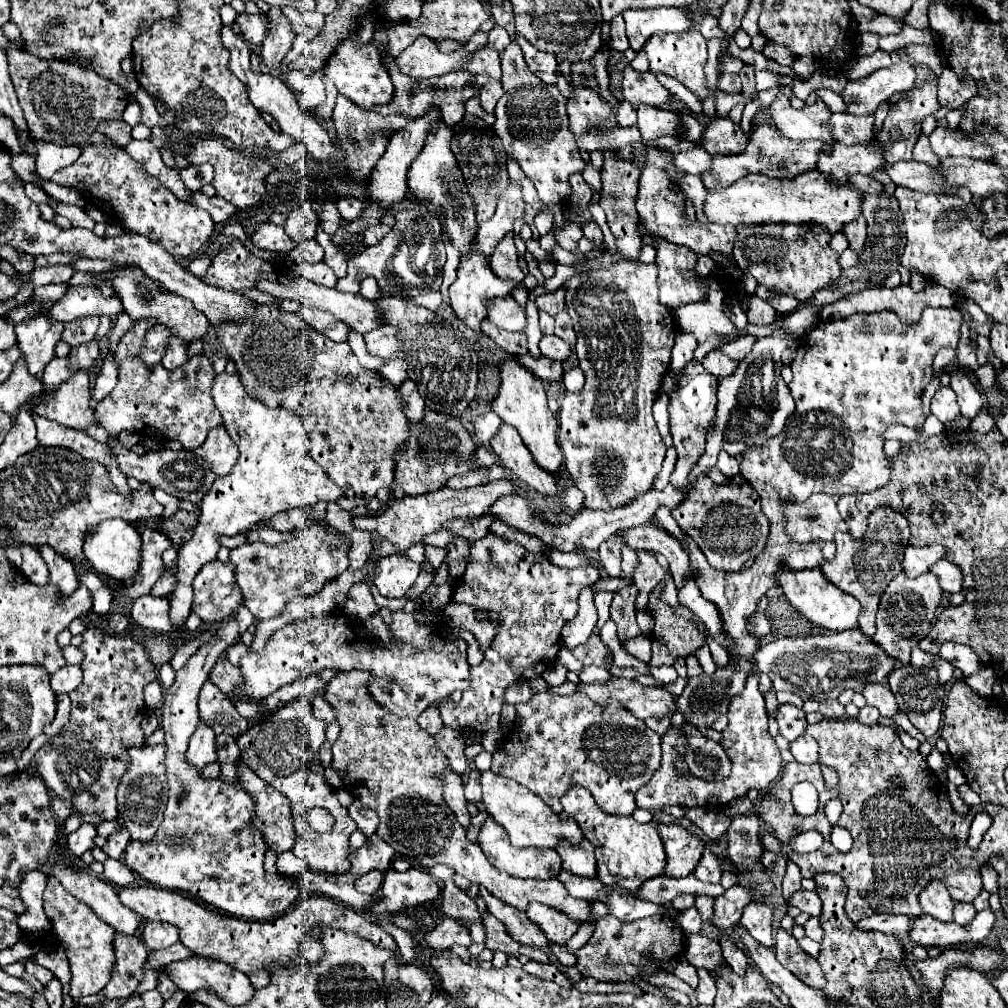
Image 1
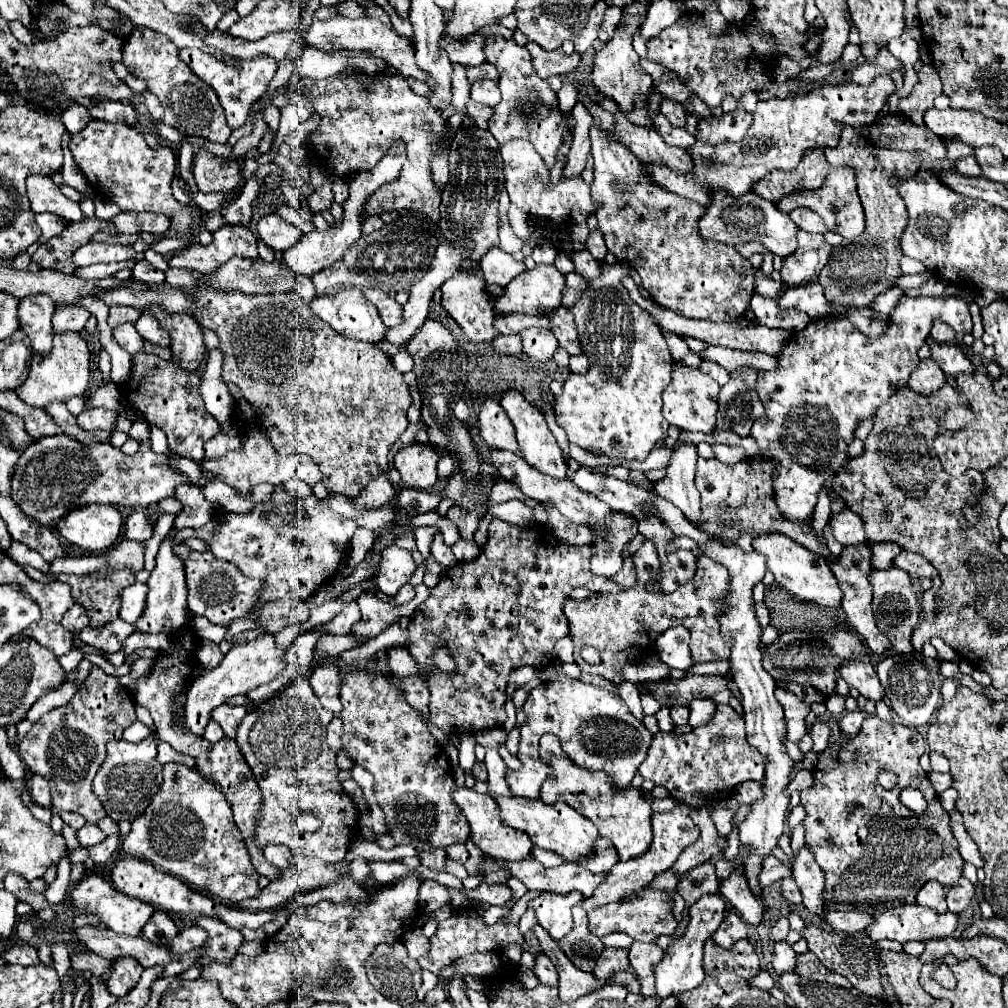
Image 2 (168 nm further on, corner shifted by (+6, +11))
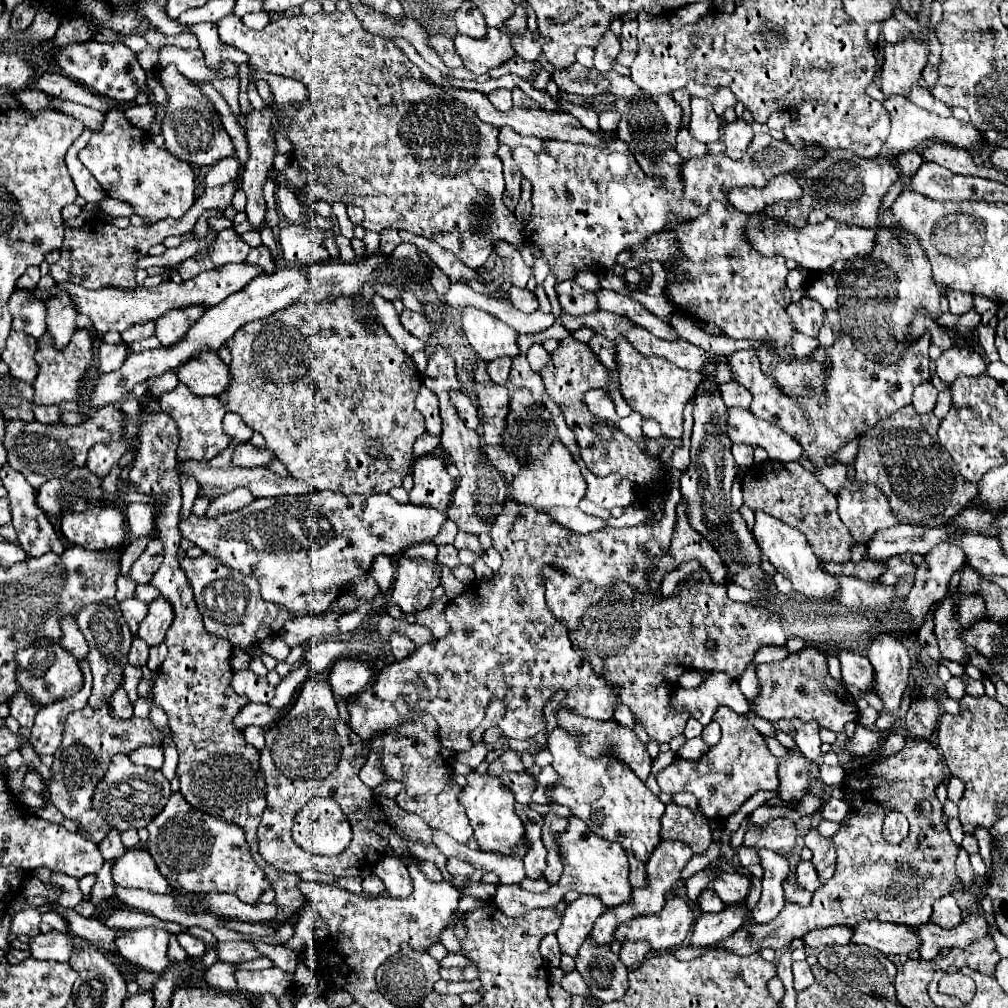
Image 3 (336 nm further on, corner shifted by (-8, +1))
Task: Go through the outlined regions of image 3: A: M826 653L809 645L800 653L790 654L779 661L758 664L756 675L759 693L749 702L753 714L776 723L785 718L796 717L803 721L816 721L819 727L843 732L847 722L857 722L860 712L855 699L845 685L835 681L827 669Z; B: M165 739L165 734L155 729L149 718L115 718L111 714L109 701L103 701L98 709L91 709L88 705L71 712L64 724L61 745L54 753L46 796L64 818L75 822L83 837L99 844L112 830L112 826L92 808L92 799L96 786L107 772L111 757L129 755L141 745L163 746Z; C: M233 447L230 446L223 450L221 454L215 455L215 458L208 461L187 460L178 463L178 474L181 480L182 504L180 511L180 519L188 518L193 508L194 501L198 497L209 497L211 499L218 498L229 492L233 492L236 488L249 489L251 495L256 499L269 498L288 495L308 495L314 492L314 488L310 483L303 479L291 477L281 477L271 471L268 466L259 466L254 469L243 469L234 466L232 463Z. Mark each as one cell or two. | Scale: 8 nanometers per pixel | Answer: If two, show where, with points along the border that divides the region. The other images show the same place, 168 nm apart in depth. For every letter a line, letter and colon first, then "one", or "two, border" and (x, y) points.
A: one
B: one
C: two, border (180, 475), (184, 473), (194, 477), (198, 484), (197, 494), (199, 496)

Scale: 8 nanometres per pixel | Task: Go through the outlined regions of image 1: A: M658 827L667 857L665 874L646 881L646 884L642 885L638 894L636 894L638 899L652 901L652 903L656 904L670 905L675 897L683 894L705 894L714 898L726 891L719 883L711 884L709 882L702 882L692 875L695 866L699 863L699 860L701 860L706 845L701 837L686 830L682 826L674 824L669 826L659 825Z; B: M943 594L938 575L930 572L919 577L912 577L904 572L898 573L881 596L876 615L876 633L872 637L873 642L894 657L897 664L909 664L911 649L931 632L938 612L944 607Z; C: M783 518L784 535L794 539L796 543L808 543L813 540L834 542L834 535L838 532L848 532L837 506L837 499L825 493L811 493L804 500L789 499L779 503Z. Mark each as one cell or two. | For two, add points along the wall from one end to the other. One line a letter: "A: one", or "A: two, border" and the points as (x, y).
A: two, border (691, 874), (678, 877), (664, 875)
B: one
C: one

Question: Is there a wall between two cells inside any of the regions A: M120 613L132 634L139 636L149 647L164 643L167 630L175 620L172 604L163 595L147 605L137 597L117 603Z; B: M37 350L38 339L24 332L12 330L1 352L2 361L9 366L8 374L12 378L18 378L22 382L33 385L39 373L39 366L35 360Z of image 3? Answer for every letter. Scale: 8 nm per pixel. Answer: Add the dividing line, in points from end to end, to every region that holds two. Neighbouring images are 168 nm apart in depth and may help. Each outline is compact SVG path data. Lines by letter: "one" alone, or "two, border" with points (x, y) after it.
A: two, border (149, 605), (144, 618), (138, 624), (138, 628), (135, 631), (136, 634)
B: one

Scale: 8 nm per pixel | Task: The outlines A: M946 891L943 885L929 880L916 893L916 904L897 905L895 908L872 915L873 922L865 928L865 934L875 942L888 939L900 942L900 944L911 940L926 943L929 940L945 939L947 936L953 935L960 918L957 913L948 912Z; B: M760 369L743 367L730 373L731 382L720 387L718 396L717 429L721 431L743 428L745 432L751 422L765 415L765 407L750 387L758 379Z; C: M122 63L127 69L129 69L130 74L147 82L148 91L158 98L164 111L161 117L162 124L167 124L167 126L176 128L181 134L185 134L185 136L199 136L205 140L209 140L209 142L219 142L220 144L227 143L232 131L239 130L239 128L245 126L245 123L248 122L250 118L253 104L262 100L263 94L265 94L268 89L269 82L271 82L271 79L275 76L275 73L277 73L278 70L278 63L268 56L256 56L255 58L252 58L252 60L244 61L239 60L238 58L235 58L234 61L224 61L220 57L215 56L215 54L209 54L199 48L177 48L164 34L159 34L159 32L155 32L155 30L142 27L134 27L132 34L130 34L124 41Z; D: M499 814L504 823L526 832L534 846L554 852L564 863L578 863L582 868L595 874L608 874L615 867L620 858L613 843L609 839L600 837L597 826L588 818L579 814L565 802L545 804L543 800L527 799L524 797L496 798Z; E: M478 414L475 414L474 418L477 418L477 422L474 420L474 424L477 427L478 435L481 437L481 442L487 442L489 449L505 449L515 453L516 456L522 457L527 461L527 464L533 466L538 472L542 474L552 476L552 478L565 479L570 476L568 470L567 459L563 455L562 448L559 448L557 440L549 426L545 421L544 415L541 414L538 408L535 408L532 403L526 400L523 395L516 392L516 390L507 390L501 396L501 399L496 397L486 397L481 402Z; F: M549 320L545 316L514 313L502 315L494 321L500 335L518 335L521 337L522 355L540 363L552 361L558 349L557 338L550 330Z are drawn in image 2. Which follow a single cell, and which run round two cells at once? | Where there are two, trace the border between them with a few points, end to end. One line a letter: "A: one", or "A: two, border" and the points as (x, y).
A: two, border (916, 904), (919, 903), (931, 907), (938, 913), (945, 913), (947, 910)
B: one
C: two, border (178, 48), (177, 58), (216, 93), (231, 131)
D: two, border (599, 836), (595, 840), (595, 852), (590, 857), (584, 857), (579, 863)
E: two, border (500, 399), (499, 403), (513, 426), (515, 441), (522, 456)
F: two, border (549, 329), (529, 326), (518, 335)

